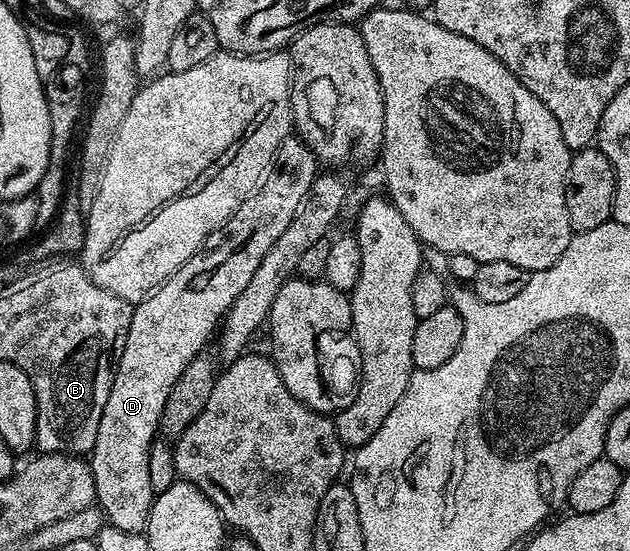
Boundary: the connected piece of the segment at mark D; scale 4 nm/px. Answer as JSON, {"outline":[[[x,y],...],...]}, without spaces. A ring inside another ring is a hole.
{"outline":[[[299,137],[284,139],[282,145],[278,145],[272,163],[251,197],[242,201],[238,210],[217,231],[206,237],[198,253],[194,253],[194,257],[190,257],[186,265],[177,269],[151,295],[135,304],[130,329],[126,333],[122,353],[116,361],[116,369],[112,373],[110,397],[106,397],[106,409],[102,409],[102,421],[98,421],[98,433],[90,452],[96,503],[111,526],[123,531],[138,532],[147,528],[154,498],[150,485],[150,445],[160,431],[160,418],[166,405],[166,397],[170,395],[174,381],[182,375],[186,365],[190,365],[190,361],[201,354],[211,331],[213,330],[213,334],[217,330],[228,307],[234,305],[238,293],[246,289],[254,269],[258,269],[270,245],[274,245],[274,241],[282,237],[286,225],[290,225],[294,212],[298,210],[298,205],[302,205],[302,197],[306,197],[317,174],[318,164],[310,148]]]}

